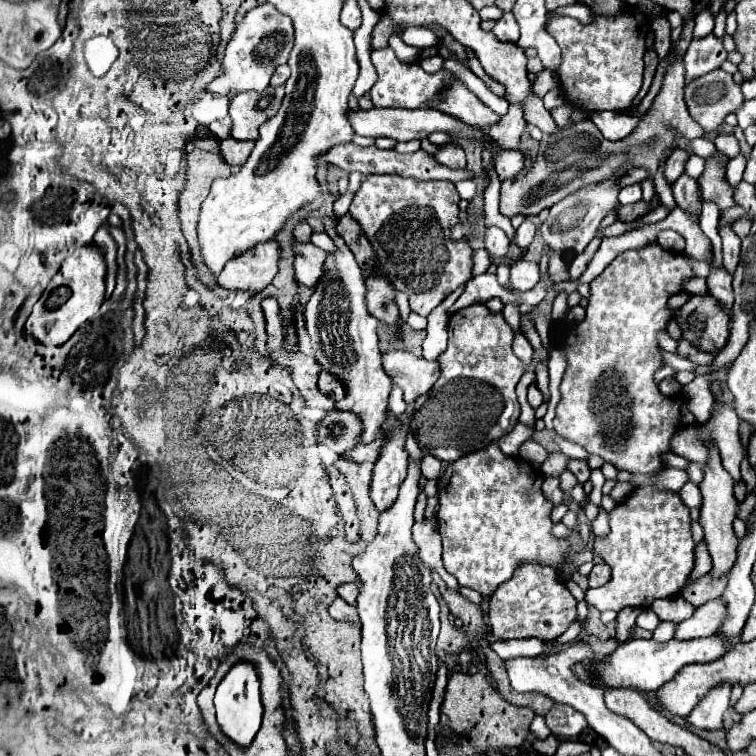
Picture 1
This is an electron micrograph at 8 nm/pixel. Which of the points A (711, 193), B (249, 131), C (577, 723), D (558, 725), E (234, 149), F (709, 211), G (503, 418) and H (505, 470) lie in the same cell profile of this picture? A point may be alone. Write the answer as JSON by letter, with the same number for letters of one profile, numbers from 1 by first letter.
{"A":1,"B":2,"C":3,"D":3,"E":4,"F":5,"G":6,"H":7}

